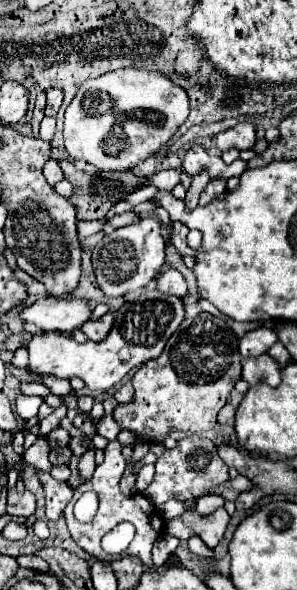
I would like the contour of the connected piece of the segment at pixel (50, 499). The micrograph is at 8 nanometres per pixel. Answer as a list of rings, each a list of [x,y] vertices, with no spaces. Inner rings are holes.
[[[35,469],[35,475],[39,477],[43,491],[45,491],[45,511],[47,519],[59,519],[67,507],[67,503],[73,497],[73,489],[65,481],[53,479],[47,471]]]

